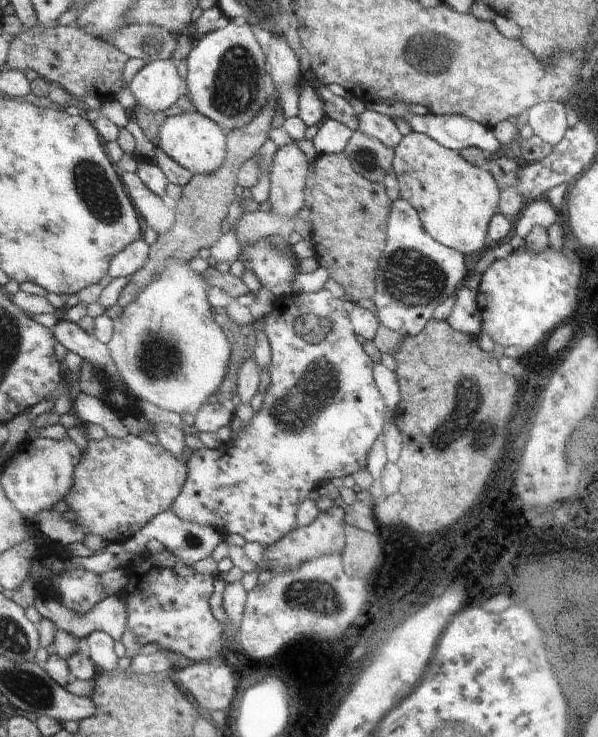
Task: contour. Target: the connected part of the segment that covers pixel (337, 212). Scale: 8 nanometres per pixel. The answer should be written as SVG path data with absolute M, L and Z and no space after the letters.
M342 154L317 155L315 170L311 177L308 193L308 206L311 210L310 222L315 228L314 240L316 255L320 266L323 266L330 277L340 286L344 294L355 302L361 299L373 299L378 289L378 268L388 241L387 224L394 206L384 183L374 183L359 175Z

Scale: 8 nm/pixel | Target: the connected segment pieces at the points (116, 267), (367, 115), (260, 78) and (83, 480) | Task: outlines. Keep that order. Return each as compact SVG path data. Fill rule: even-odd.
M145 240L133 242L127 249L119 252L110 265L108 279L133 276L141 271L150 260L150 246Z
M362 109L359 113L359 131L372 138L381 140L392 149L402 144L403 134L395 126L395 122L387 115L379 114L371 109Z
M228 21L226 26L205 35L192 47L187 57L187 97L193 102L193 109L229 128L230 133L250 124L271 96L277 95L273 76L266 66L265 52L247 22L237 26Z
M127 436L125 439L105 437L100 441L88 441L82 462L75 472L75 484L63 500L69 511L75 513L75 524L79 524L85 534L98 535L107 543L123 544L132 538L157 517L158 514L172 508L183 486L190 477L186 460L174 458L173 454L159 444L149 444L139 436Z

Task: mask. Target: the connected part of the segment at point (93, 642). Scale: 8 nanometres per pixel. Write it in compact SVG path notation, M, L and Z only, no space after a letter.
M105 631L93 632L84 640L87 654L100 672L119 669L119 656L115 654L115 644L117 642L113 636Z

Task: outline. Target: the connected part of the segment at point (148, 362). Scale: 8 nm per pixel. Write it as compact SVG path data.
M173 259L114 320L114 334L107 344L108 350L117 371L137 399L146 400L163 411L195 418L209 398L213 394L217 396L222 389L232 364L233 348L224 329L216 322L208 296L210 288L202 274L195 272L187 261Z

